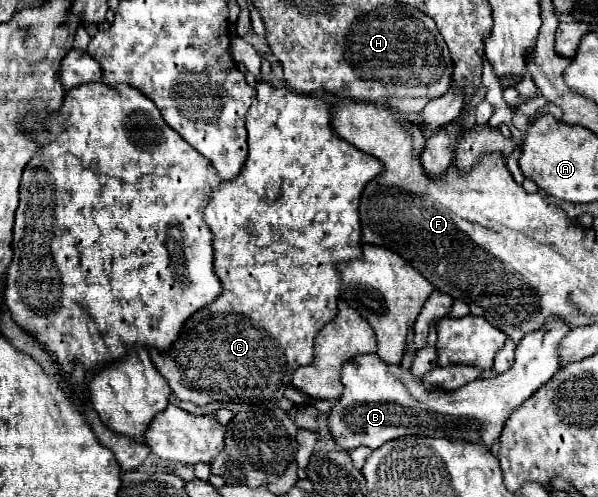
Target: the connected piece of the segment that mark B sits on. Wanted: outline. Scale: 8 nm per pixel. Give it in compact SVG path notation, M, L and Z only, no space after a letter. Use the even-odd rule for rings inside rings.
M550 316L540 330L534 330L530 334L526 334L518 348L516 348L516 360L512 364L510 370L506 370L504 374L492 376L492 378L482 378L482 380L474 380L454 392L442 392L442 390L426 390L422 386L422 382L418 378L414 378L408 370L402 370L400 366L392 366L386 364L384 360L380 360L380 356L376 354L364 354L364 356L356 356L352 360L348 360L342 366L342 384L344 384L344 392L340 396L340 402L332 408L330 414L330 430L332 436L336 438L336 442L346 448L358 448L358 446L370 446L370 448L380 448L384 442L400 438L400 436L432 436L432 438L448 438L448 440L464 440L464 442L482 442L486 448L490 448L496 438L500 436L504 422L508 420L508 416L524 402L528 400L536 388L540 388L542 384L546 384L562 366L560 360L560 340L564 340L564 336L572 330L574 326L568 324L564 318L560 316ZM396 376L412 376L412 392L396 378Z

